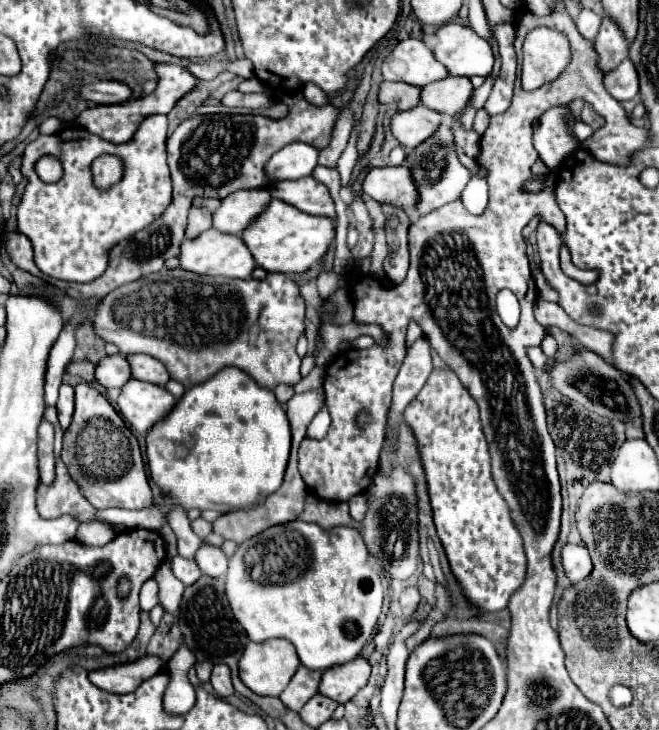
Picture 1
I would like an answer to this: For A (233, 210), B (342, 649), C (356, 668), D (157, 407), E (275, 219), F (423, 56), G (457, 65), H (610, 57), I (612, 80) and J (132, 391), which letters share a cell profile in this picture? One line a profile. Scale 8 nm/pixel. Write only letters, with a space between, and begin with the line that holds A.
A
B
C
D J
E
F
G
H
I

